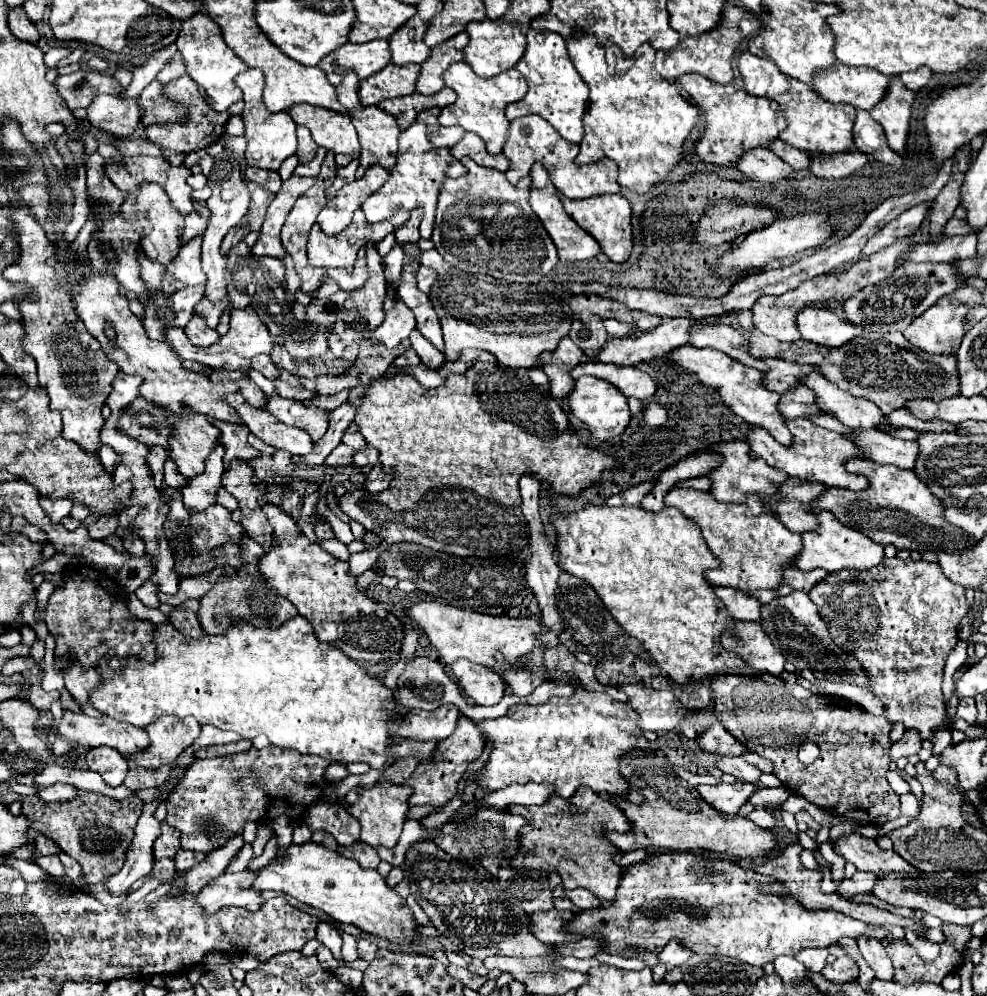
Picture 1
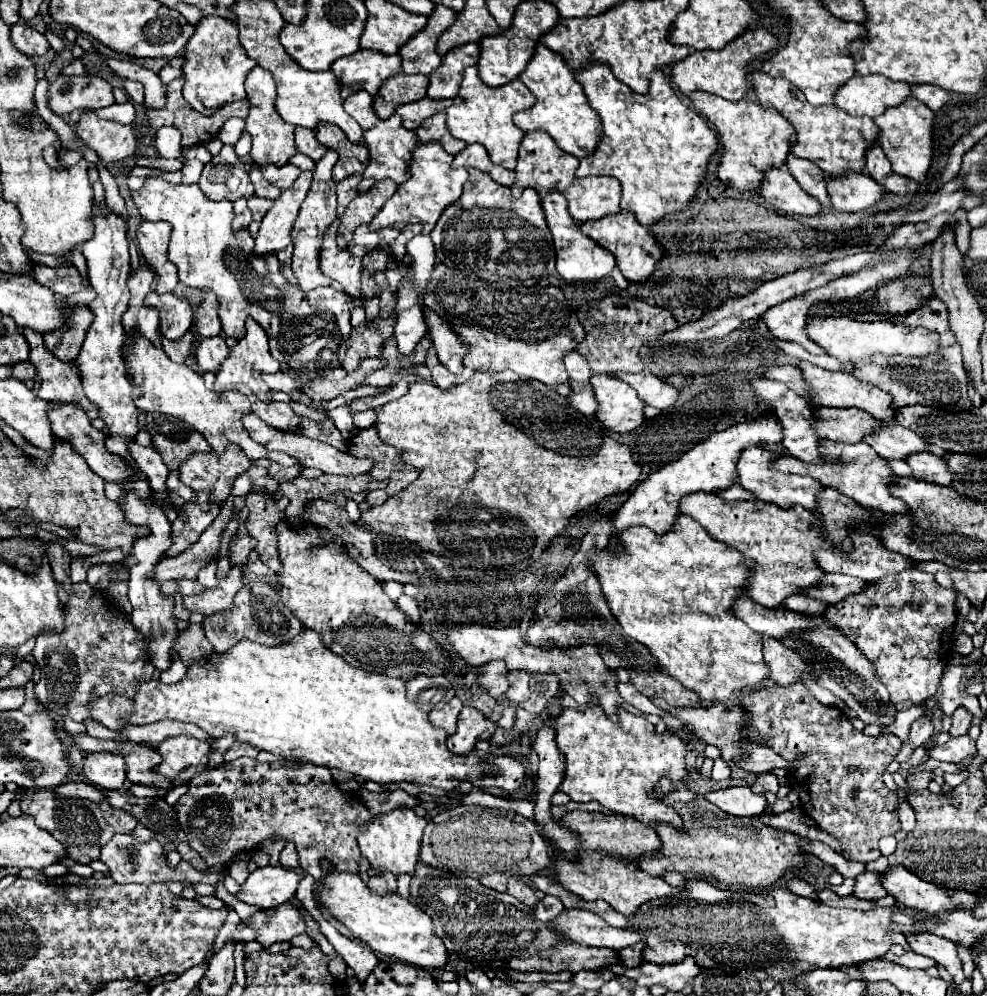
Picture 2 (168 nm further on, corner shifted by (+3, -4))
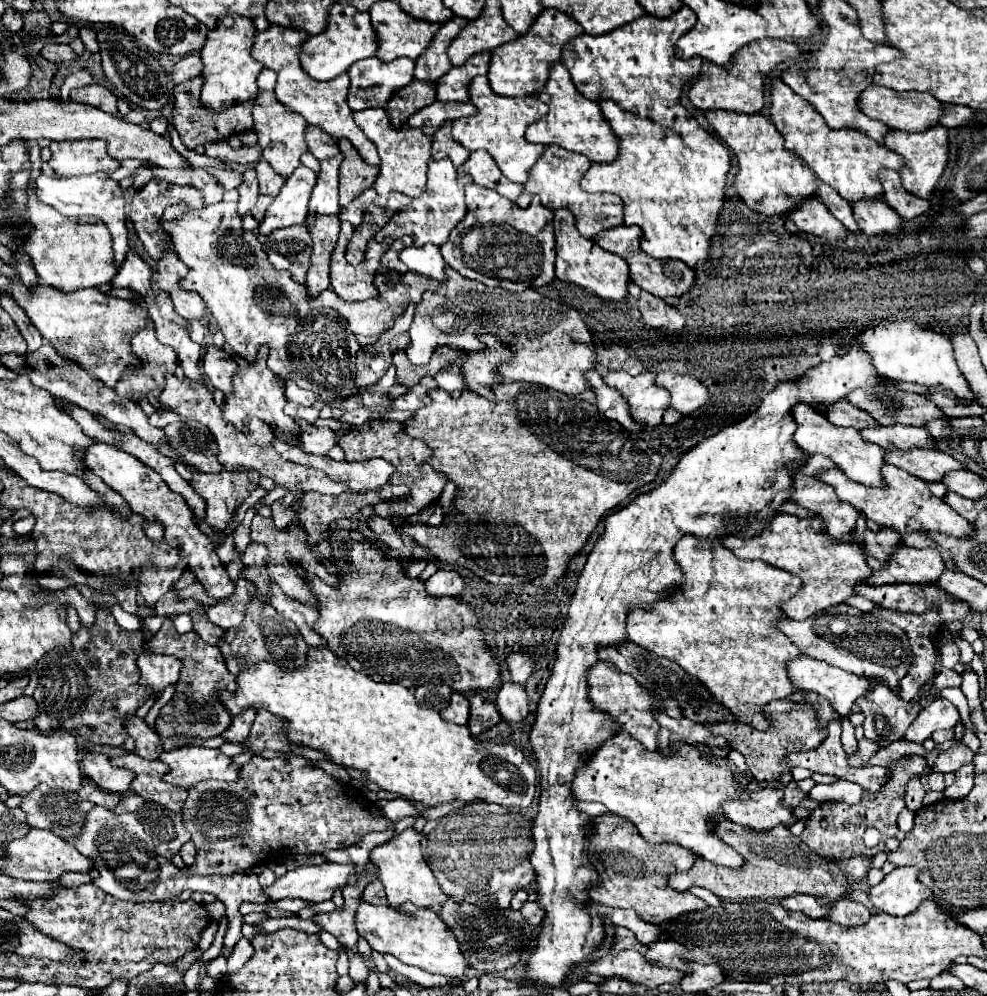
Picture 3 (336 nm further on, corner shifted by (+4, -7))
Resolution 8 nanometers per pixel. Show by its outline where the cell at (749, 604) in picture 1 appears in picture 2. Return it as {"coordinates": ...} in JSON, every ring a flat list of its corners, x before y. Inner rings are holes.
{"coordinates":[[747,596,737,598,737,602,733,604,733,612,753,632,759,632,759,634,765,634,771,638,781,638,781,636,787,636,791,632,811,628,811,620,805,614,791,612,783,606,781,608,777,606,777,610,769,610,761,604,755,604]]}

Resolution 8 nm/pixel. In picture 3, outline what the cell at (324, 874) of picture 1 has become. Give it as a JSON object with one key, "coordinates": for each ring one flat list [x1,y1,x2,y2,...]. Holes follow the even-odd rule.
{"coordinates":[[360,903,356,911,358,933,370,943,378,953,390,953,406,965,420,967,428,973,444,975,446,979,462,977,466,971,466,959,460,951,460,943,440,915,432,909,418,909,412,903,404,905,406,913,400,913,392,907,376,907,370,903]]}

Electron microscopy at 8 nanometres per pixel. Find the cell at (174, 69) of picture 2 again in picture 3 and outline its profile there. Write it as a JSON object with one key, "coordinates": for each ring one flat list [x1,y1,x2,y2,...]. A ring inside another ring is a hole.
{"coordinates":[[192,53,188,57,182,57,174,69,172,69,172,79,174,83,182,83,182,81,188,81,192,77,198,77,200,75,200,69,202,69,202,61,200,61,200,55,198,53]]}

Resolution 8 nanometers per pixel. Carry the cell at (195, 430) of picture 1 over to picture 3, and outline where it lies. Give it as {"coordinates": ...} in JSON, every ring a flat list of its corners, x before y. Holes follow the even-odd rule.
{"coordinates":[[238,469,220,471,216,475,194,471,192,489,206,501,206,523,216,531,224,531,242,501,258,487,258,471]]}

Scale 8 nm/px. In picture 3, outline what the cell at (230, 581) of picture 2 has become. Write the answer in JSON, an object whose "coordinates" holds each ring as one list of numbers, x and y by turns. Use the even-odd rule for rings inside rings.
{"coordinates":[[238,581,236,583,236,591,230,599,218,601,216,605,208,607,206,613,212,619,214,625,222,627,222,629,232,629,232,627,240,627,246,615,246,607,250,603,248,597,248,583,246,581]]}

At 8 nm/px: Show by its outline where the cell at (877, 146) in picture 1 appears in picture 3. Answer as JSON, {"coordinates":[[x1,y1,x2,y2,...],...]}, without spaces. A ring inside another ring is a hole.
{"coordinates":[[880,169,880,183,884,187,884,199,886,203,902,217,902,219,916,219,924,215,930,209,930,203,926,199,918,199,910,195,900,185,900,175,890,169]]}

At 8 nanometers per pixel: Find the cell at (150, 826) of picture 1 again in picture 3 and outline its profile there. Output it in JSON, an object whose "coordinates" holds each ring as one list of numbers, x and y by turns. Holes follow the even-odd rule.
{"coordinates":[[244,709,244,713,238,713,230,725,228,733,220,735,225,741,229,743,240,743,244,741,244,737,250,733,250,727,254,723,256,713,252,713,252,709]]}

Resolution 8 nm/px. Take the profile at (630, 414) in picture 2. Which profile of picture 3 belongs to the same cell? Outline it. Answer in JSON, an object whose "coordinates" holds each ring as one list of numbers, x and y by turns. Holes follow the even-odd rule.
{"coordinates":[[610,371,604,381,618,389,624,399,630,403,632,415,646,423,648,427,656,427,662,423,664,413,670,409,670,397,668,391,660,389,654,381,652,371,644,371,636,377,624,373,624,371]]}

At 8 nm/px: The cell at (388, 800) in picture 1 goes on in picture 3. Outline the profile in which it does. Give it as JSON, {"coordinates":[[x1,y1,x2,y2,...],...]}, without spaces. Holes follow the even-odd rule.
{"coordinates":[[406,829,400,835,392,837,386,845,376,847,370,853,370,859,378,865,380,871,380,881,386,887,386,895,388,895,388,903,390,907,400,907,404,903,414,903,416,907,438,907,444,905,448,895,442,893,432,869,426,865,424,857,422,857,422,849,420,849,420,841,422,841,422,833,418,833,416,829]]}

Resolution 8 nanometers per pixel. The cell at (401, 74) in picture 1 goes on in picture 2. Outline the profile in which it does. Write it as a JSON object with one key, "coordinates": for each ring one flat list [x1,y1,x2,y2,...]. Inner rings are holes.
{"coordinates":[[403,72,395,74,393,78,387,78,381,84,377,96,373,96,373,110,379,118,389,118,397,106,425,98,427,86,429,78,421,74,415,76,407,76]]}

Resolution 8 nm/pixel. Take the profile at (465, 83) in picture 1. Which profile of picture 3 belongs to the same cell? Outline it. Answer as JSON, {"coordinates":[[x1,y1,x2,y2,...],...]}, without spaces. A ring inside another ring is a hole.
{"coordinates":[[476,77,470,85,470,101,478,107,478,113,472,117,462,117,454,121,452,137,464,145,470,151,484,149,492,155,500,171,514,183,526,185,528,173,536,159,544,153,544,145,532,145,526,141,524,131,528,125,536,123,546,113,546,103,542,103,538,97,526,97,526,99,510,99,496,95,486,77]]}

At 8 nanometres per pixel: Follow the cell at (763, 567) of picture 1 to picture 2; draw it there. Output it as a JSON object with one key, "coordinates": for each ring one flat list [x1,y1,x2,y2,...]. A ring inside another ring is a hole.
{"coordinates":[[693,492,681,498,679,512,695,518,711,538,725,542,729,548,737,550,745,558,753,560,753,574,749,574,749,582,745,586,745,596,763,606,779,606,783,598,795,594,801,588,811,588,821,582,823,570,815,566,811,552,815,548,831,548,821,532,811,528,811,514,801,508,779,508,769,502,759,500,735,500,727,502,715,494]]}

